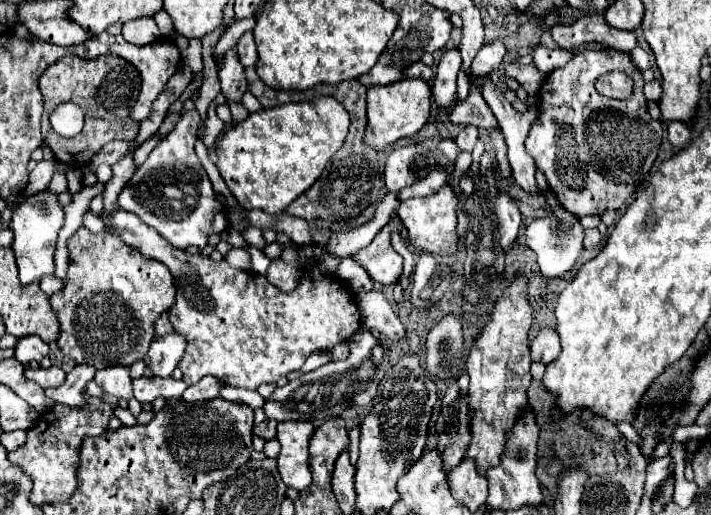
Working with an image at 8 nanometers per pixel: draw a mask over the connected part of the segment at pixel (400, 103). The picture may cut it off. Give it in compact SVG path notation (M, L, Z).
M400 79L398 83L390 83L384 87L368 89L368 127L366 127L366 143L374 149L384 149L402 137L410 137L418 133L428 117L430 117L430 101L432 91L424 79Z

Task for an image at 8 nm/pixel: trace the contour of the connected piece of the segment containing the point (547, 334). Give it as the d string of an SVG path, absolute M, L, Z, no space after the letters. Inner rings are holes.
M540 329L536 339L532 341L530 345L530 355L532 355L532 361L538 361L538 363L552 363L558 355L560 355L560 339L558 339L558 333L554 329Z

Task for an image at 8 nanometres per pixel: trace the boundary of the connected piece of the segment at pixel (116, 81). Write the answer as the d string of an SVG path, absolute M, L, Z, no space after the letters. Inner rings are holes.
M64 55L60 61L56 61L52 67L48 67L40 77L40 91L44 97L44 115L42 115L42 137L48 147L52 147L54 157L58 163L70 165L70 167L86 167L90 159L100 153L100 149L114 141L134 141L140 129L138 121L128 119L130 107L138 99L140 91L140 75L138 69L124 61L122 57L100 57L100 59L80 59L74 55ZM60 103L76 103L84 111L84 129L78 135L78 139L66 139L52 131L50 123L46 123L48 113L52 113L54 107Z

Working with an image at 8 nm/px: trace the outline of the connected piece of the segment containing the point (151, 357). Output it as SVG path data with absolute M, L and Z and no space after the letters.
M176 331L152 341L148 351L148 367L156 377L170 377L186 349L186 337Z

